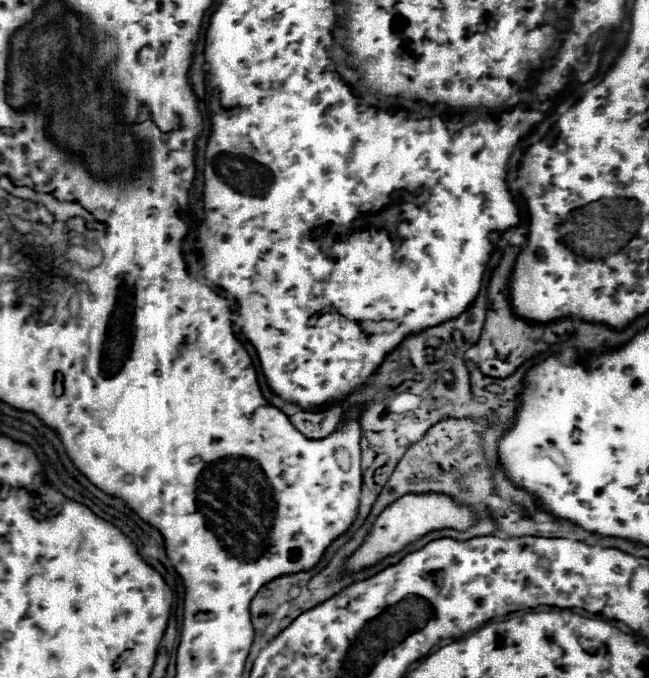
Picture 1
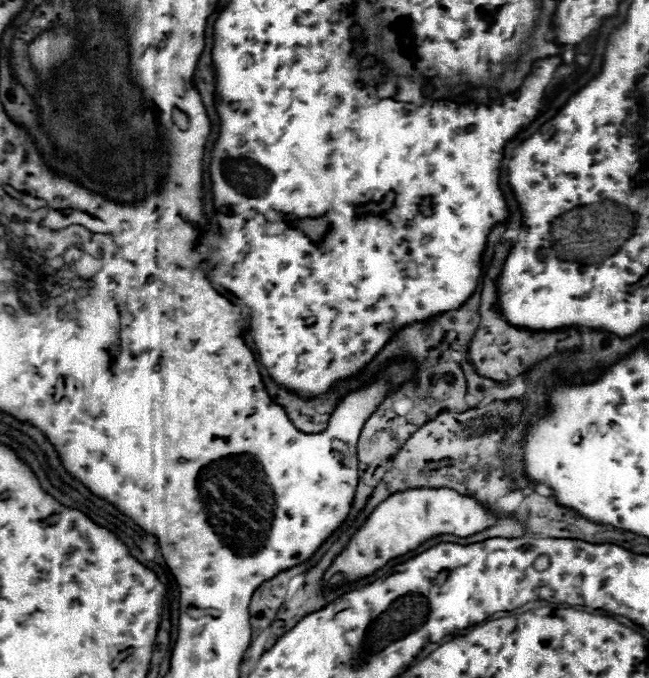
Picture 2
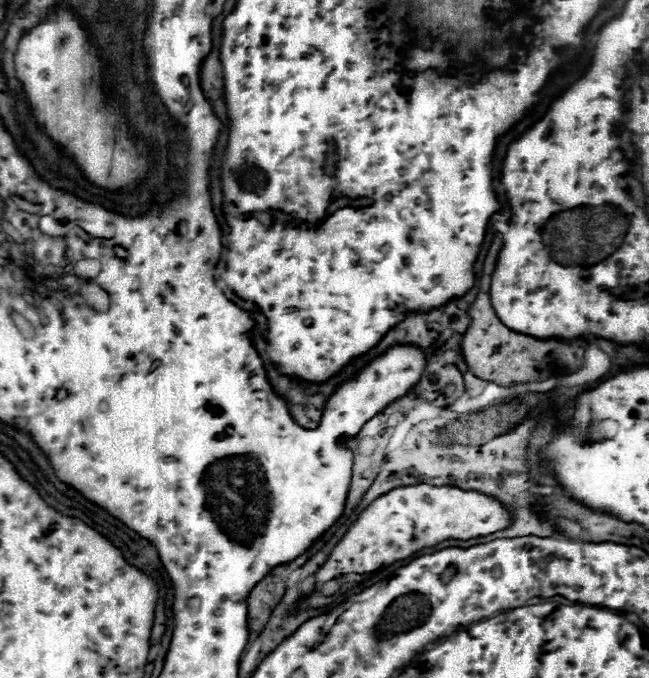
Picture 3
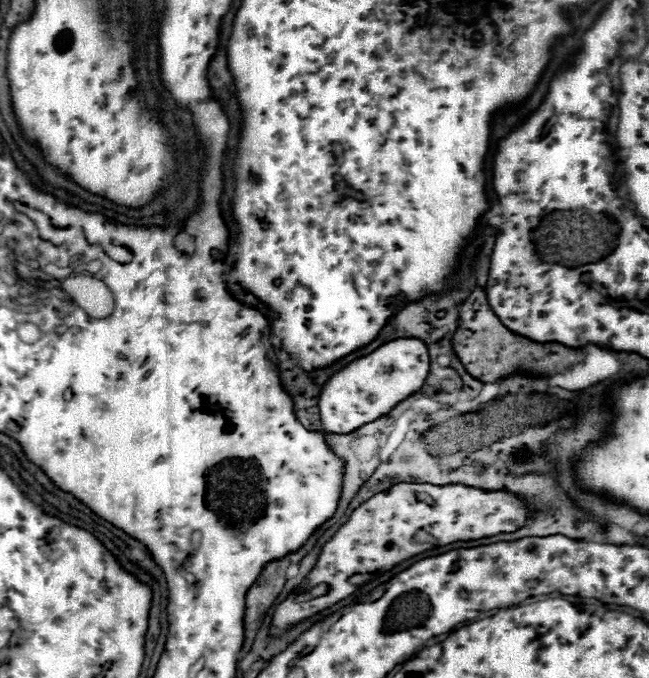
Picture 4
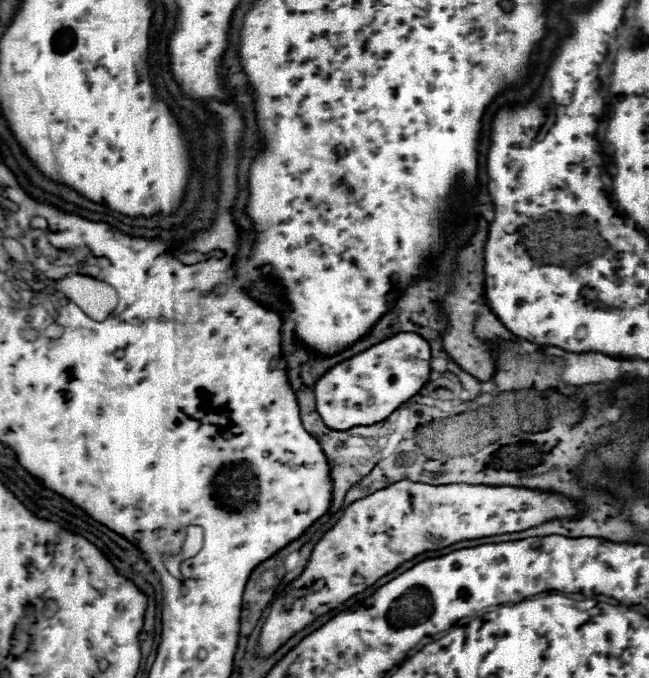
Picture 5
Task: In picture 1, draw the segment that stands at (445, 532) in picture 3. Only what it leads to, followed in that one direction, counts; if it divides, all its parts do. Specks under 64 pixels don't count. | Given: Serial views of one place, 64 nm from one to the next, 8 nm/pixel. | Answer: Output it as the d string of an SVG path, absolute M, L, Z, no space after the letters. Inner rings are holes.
M406 494L400 500L396 500L394 504L390 504L390 508L386 508L378 516L378 520L374 522L374 528L368 534L366 542L348 560L346 570L348 572L356 572L356 570L362 570L362 568L370 568L376 562L380 562L382 558L400 552L404 546L408 546L410 542L422 538L424 534L428 534L432 530L438 530L438 528L466 530L472 522L474 522L472 510L452 502L452 498L448 498L448 496L440 496L440 494L422 494L422 496Z

